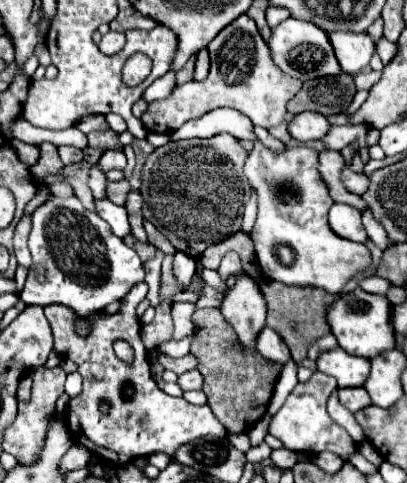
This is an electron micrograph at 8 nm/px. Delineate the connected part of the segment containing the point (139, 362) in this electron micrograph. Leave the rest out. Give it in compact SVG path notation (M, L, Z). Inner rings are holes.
M146 282L136 284L122 298L122 306L116 314L94 316L92 332L86 338L80 338L74 332L72 326L76 316L74 312L70 312L70 308L60 304L44 308L44 314L52 326L54 350L60 356L76 362L78 372L84 380L82 392L76 398L70 398L68 412L66 412L66 426L70 428L74 442L86 446L90 454L96 456L100 462L112 462L116 466L126 464L138 456L150 456L154 452L174 454L178 446L208 434L226 436L226 428L212 414L210 406L194 406L184 398L166 396L156 386L150 374L148 350L140 340L140 320L136 318L136 306L146 294L148 294L148 284ZM114 340L126 340L132 346L134 350L132 362L124 362L114 354L112 350ZM126 382L134 386L132 398L122 396L120 388ZM100 402L106 402L110 406L106 414L100 412Z

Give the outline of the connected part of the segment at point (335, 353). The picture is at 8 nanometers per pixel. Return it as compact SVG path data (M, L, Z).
M342 348L326 350L318 356L316 368L332 378L336 378L338 388L362 386L370 374L370 362L366 358L356 358Z

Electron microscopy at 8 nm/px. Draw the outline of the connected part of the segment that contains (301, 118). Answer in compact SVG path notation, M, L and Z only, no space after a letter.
M316 112L296 114L296 116L288 122L288 132L290 132L290 136L296 138L296 140L300 140L300 142L320 140L328 130L330 130L328 120L326 120L322 114L316 114Z

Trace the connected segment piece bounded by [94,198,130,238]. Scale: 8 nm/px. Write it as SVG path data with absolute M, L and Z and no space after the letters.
M94 200L96 204L96 214L102 216L102 220L106 220L112 228L112 232L118 238L124 238L126 234L130 234L130 224L128 224L128 214L122 206L110 204L110 200Z

